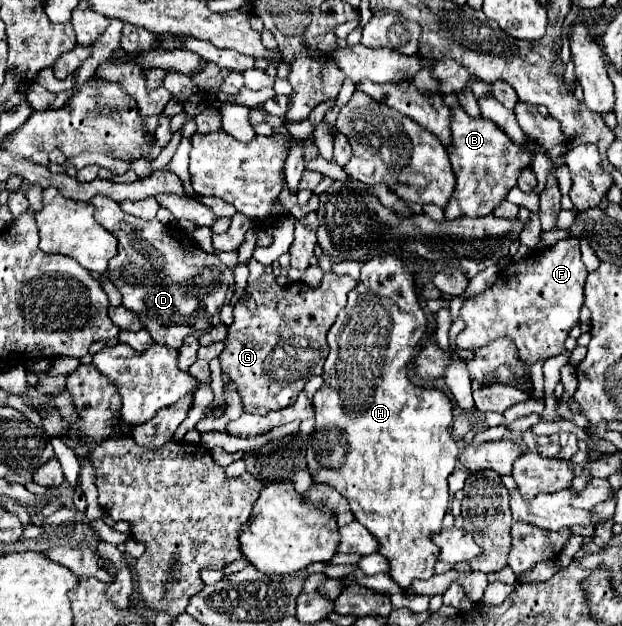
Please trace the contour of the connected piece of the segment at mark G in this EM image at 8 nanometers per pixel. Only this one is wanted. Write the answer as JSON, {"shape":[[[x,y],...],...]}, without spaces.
{"shape":[[[254,258],[248,262],[248,268],[250,298],[238,302],[234,308],[234,322],[224,340],[220,362],[230,380],[238,384],[244,410],[250,414],[266,414],[292,404],[308,378],[322,374],[328,356],[326,332],[346,306],[348,292],[360,282],[350,276],[324,272],[316,288],[304,282],[290,282],[282,288],[274,276],[264,274],[264,266]]]}

